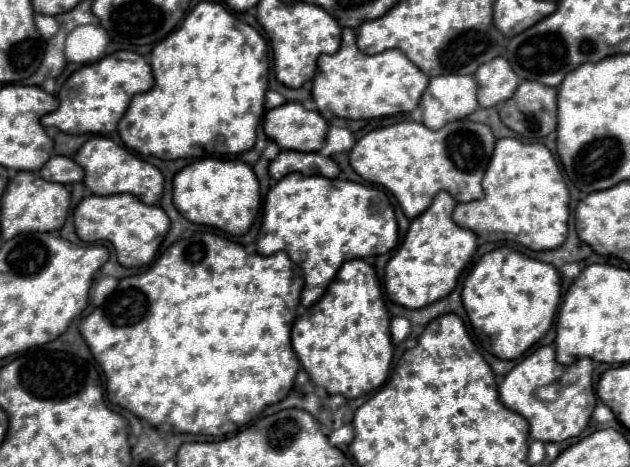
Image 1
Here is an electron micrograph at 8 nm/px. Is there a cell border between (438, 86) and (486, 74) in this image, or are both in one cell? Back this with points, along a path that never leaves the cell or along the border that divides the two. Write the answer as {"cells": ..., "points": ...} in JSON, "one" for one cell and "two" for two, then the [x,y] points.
{"cells":"two","points":[[474,74],[475,81],[478,85],[477,101],[479,102],[480,108]]}

